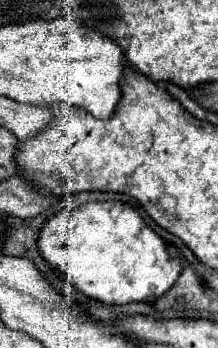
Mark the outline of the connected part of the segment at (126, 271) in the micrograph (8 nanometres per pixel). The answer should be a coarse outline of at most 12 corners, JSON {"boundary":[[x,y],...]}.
{"boundary":[[123,201],[55,213],[37,249],[77,291],[151,303],[181,273]]}

